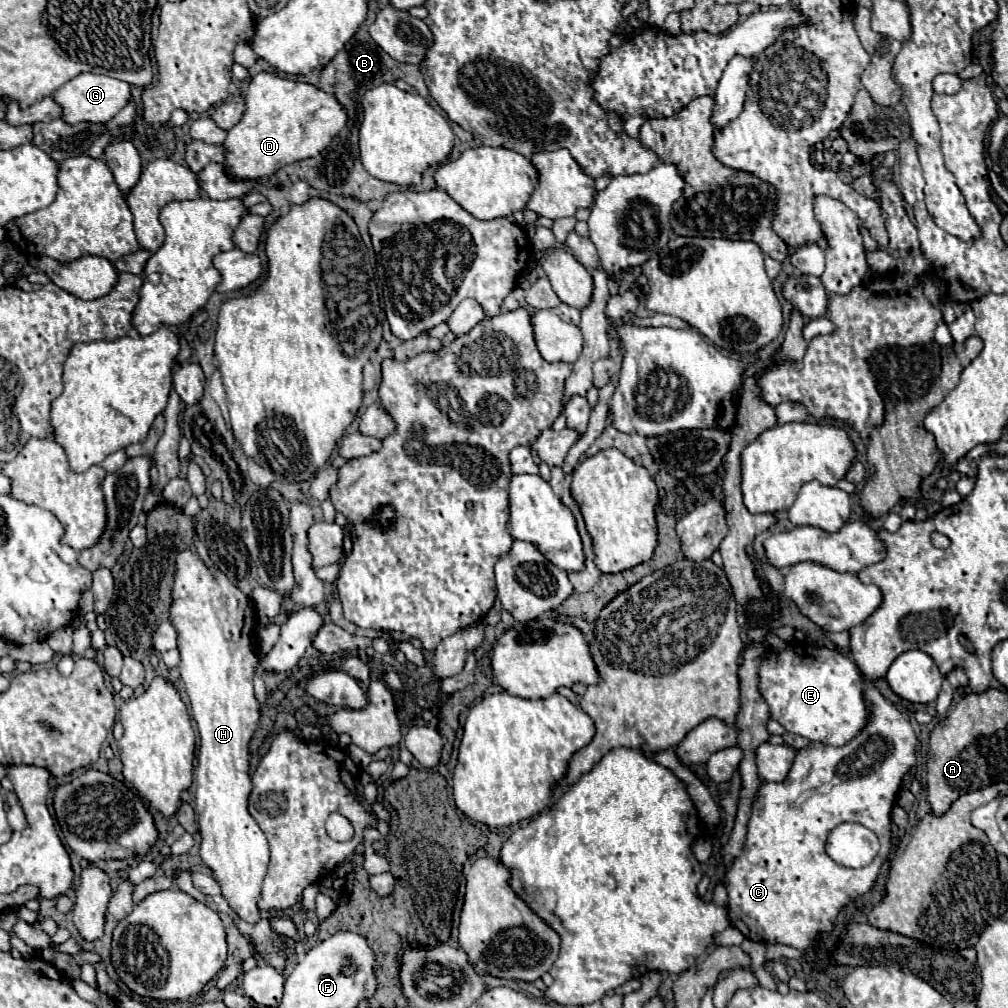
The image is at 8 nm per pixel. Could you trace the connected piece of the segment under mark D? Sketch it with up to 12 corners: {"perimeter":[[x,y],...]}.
{"perimeter":[[262,71],[228,131],[234,179],[316,157],[346,125],[334,95]]}

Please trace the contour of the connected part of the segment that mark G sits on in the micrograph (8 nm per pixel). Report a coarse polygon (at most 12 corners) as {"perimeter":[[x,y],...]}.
{"perimeter":[[80,73],[54,93],[70,125],[106,123],[130,83]]}

